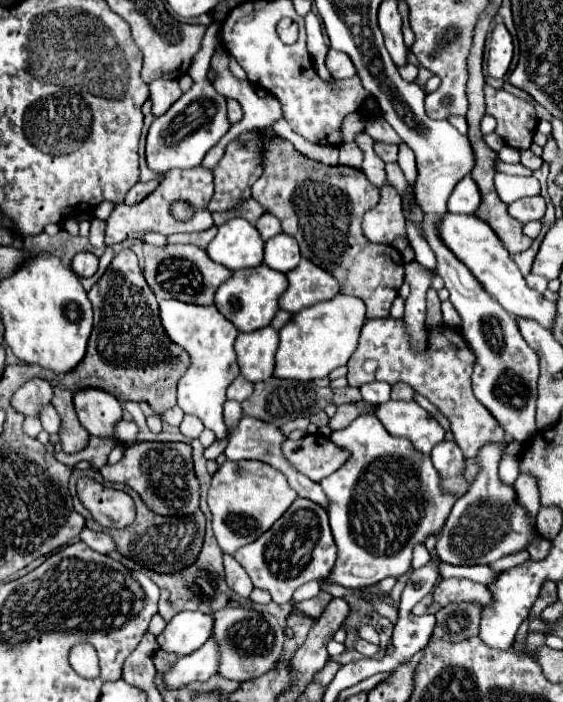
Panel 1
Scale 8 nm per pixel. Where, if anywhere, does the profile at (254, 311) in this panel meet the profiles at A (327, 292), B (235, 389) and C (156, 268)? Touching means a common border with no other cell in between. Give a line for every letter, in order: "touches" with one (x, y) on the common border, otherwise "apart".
A: touches (283, 291)
B: apart
C: touches (219, 286)

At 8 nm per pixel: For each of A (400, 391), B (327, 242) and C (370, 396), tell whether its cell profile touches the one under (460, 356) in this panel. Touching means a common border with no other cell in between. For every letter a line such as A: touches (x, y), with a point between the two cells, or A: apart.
A: touches (407, 384)
B: touches (378, 318)
C: touches (376, 381)

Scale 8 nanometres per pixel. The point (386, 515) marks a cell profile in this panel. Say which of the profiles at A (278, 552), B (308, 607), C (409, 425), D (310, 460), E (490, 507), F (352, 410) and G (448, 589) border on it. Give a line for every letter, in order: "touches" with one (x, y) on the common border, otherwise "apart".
A: touches (333, 563)
B: touches (306, 598)
C: touches (399, 437)
D: touches (334, 470)
E: touches (448, 516)
F: touches (348, 424)
G: apart

